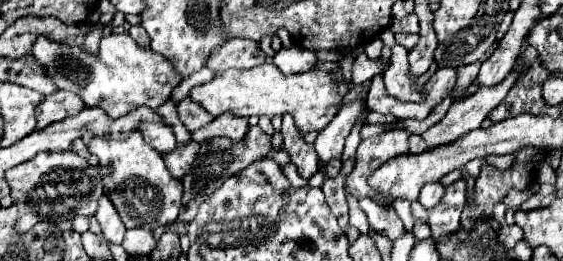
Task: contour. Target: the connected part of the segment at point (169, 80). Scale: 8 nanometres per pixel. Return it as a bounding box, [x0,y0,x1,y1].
[31,33,179,119]

